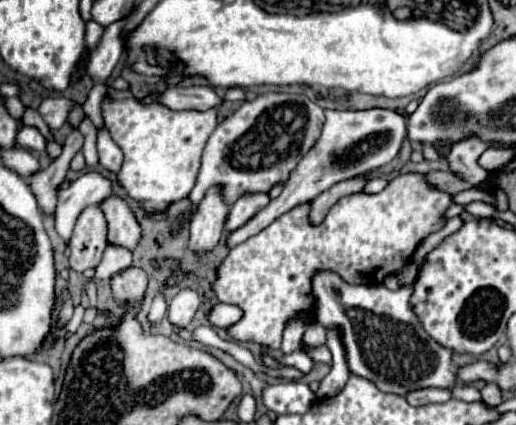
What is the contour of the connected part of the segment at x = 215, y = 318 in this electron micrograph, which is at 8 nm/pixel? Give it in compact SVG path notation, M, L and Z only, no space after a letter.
M217 303L213 305L211 313L209 313L209 323L215 327L229 327L235 321L241 319L241 309L235 305L225 305L225 303Z

